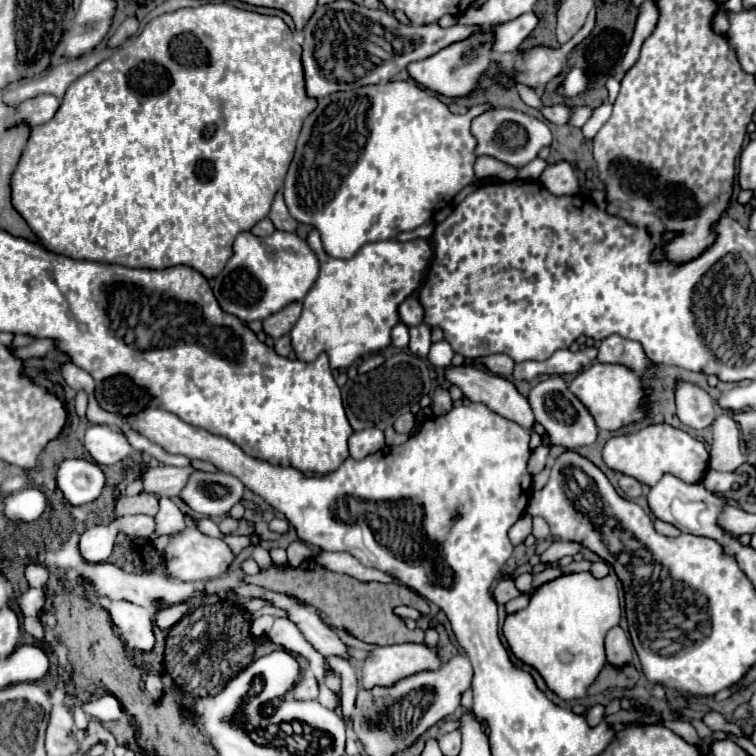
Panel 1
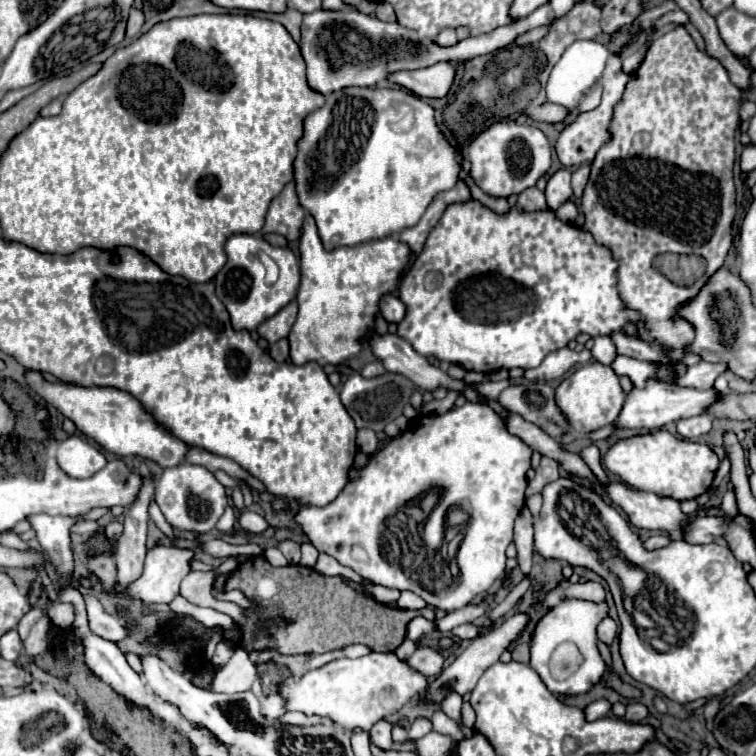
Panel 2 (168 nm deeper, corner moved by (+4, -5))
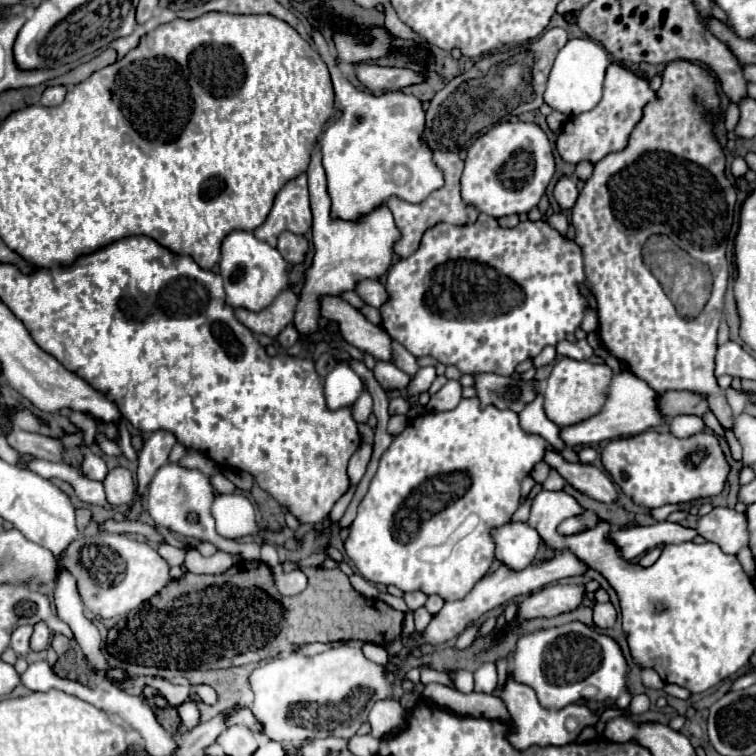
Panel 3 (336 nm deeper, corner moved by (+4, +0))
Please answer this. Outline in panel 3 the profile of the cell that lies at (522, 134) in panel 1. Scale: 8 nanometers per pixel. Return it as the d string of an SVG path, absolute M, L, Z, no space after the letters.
M499 123L469 147L461 177L461 197L495 219L511 213L527 213L539 203L553 173L553 149L537 123Z

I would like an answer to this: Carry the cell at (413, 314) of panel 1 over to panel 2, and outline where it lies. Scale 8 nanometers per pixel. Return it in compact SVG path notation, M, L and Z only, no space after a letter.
M385 294L379 300L379 314L387 322L401 322L405 316L405 304L395 296L395 294Z

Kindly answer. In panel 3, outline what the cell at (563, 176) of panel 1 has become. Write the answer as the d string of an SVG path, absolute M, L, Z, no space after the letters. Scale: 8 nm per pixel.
M561 177L557 183L555 183L555 189L553 189L553 195L559 203L561 209L571 209L577 201L577 187L575 187L575 181L571 177Z

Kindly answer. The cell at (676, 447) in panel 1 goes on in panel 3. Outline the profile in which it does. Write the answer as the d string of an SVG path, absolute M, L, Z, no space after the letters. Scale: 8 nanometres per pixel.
M645 431L639 435L613 439L601 451L601 461L613 483L617 483L627 497L647 509L719 495L725 487L729 471L717 437L709 433L679 439L671 433Z

